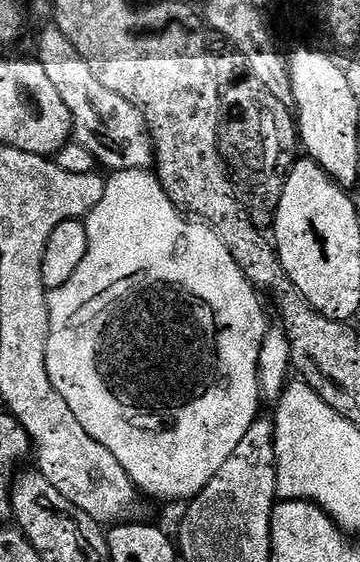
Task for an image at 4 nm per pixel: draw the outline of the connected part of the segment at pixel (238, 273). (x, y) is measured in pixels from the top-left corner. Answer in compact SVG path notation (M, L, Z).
M118 170L105 180L102 200L94 211L86 218L88 227L88 250L86 259L74 276L60 289L48 293L48 310L50 311L50 335L46 343L46 367L50 375L50 383L70 403L70 411L78 415L78 423L86 427L86 431L122 463L126 475L135 483L141 494L149 493L152 497L161 497L164 501L187 502L197 497L214 479L218 467L230 459L234 447L238 447L242 435L250 431L250 427L261 416L262 398L260 380L258 379L258 363L262 343L267 335L270 322L264 318L264 309L260 306L261 294L248 281L246 275L234 263L234 255L226 251L226 243L218 239L214 230L203 223L190 223L189 218L170 203L166 191L160 185L155 172L142 170Z

